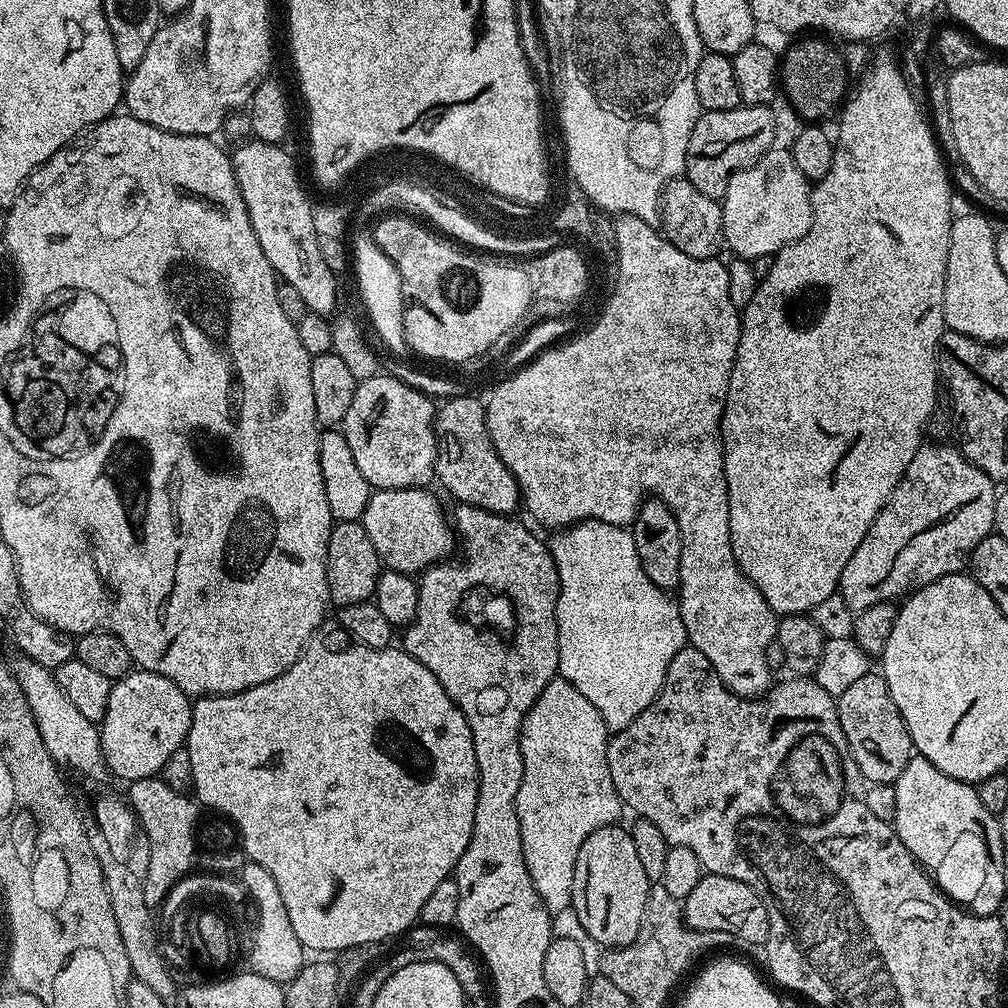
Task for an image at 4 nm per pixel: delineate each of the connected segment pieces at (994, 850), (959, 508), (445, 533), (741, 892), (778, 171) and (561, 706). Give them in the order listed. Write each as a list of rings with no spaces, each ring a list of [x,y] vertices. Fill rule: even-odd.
[[[916,754],[906,762],[906,770],[896,779],[898,814],[894,827],[898,838],[910,850],[916,863],[929,873],[940,866],[944,854],[954,846],[960,832],[964,832],[964,897],[959,903],[972,904],[971,911],[977,916],[999,913],[1004,892],[1004,856],[1000,821],[998,816],[986,810],[979,800],[977,789],[961,780],[950,778],[938,770],[924,756]]]
[[[948,442],[921,443],[910,466],[906,466],[906,474],[898,486],[894,486],[894,494],[890,494],[878,518],[874,518],[870,530],[866,530],[866,538],[858,542],[858,550],[854,550],[850,562],[846,562],[838,595],[846,602],[846,606],[852,608],[853,613],[866,610],[878,602],[899,601],[905,594],[911,594],[938,578],[964,572],[978,542],[993,535],[996,527],[994,506],[998,495],[997,485],[964,457],[959,447],[952,445],[951,448],[950,445]]]
[[[423,487],[382,488],[373,491],[362,523],[385,569],[419,574],[425,568],[447,561],[453,555],[452,547],[457,547],[458,537],[446,515],[446,508],[444,512],[439,498],[428,491],[432,490]]]
[[[705,874],[682,902],[684,920],[699,932],[725,932],[737,941],[763,945],[768,938],[768,911],[750,886],[734,878]]]
[[[780,147],[769,148],[761,160],[748,168],[739,168],[726,186],[726,194],[722,197],[724,243],[728,248],[732,247],[733,257],[750,262],[759,256],[775,256],[810,230],[813,185],[802,174],[802,170],[798,170],[798,162],[794,162],[791,151],[787,147]]]
[[[559,678],[551,680],[546,690],[542,690],[520,727],[522,786],[518,786],[516,813],[522,834],[522,850],[534,890],[538,890],[538,898],[542,898],[548,911],[553,914],[567,913],[572,907],[574,862],[578,862],[582,842],[586,842],[594,830],[611,828],[619,821],[616,819],[620,816],[622,801],[614,786],[614,778],[610,778],[609,739],[610,733],[606,722],[602,722],[602,714],[598,714],[594,705],[583,694],[578,694],[570,682]]]

